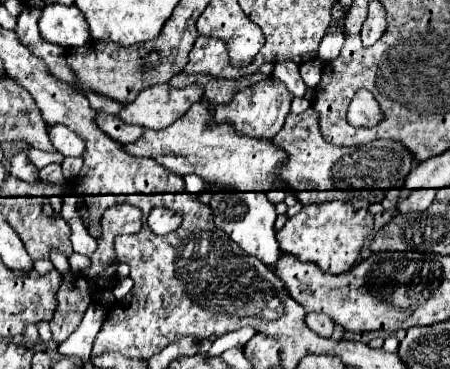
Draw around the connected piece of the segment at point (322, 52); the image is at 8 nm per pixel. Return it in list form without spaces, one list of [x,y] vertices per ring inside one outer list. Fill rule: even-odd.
[[[341,22],[341,30],[335,28],[335,32],[327,32],[327,36],[323,36],[321,40],[321,46],[317,50],[317,58],[321,62],[329,62],[333,58],[337,58],[343,42],[345,42],[345,28],[343,28],[343,22]]]

